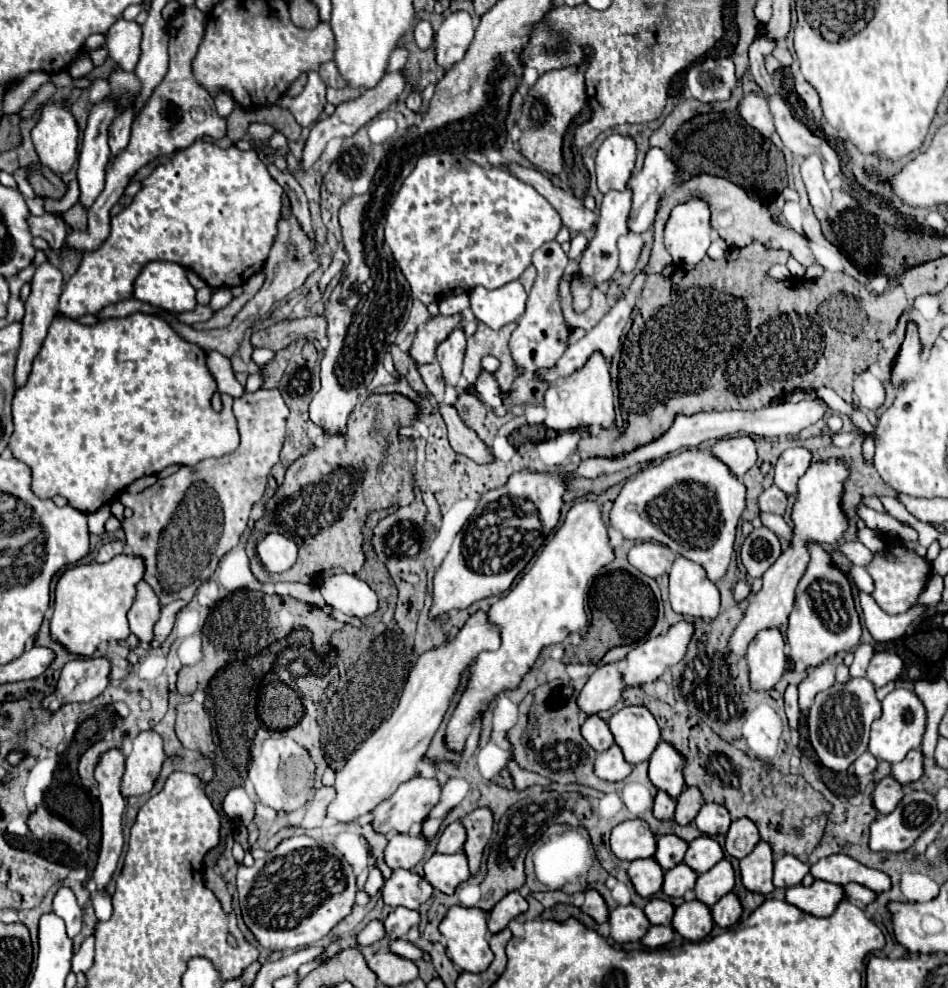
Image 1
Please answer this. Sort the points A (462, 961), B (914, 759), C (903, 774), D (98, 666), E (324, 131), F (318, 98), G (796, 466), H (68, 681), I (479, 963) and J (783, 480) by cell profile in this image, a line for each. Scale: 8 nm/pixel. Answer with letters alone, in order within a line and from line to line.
A I
B C
D H
E
F
G J

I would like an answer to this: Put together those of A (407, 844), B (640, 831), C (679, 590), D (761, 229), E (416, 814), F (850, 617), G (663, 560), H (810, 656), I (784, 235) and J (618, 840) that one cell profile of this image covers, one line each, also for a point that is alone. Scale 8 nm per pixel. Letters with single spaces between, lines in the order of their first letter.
A
B J
C
D I
E
F H
G

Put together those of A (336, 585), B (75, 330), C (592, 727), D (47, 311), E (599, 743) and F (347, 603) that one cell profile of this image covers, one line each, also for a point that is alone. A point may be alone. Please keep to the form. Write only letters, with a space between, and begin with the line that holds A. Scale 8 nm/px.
A F
B
C E
D

